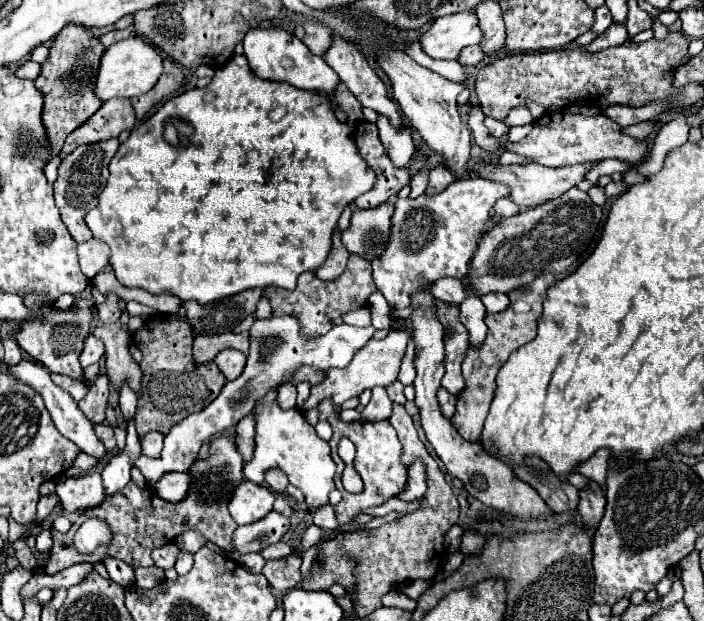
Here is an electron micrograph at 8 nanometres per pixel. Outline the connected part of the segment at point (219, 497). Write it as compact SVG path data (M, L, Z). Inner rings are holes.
M231 434L231 436L215 438L209 444L209 456L203 458L203 460L193 462L193 466L189 468L189 476L191 476L189 492L179 502L161 500L159 496L153 494L149 484L145 484L145 488L141 488L131 480L123 490L119 490L113 496L109 496L99 508L85 510L79 516L81 522L87 520L87 518L93 518L93 516L105 518L109 522L111 530L115 532L113 544L107 546L107 548L97 550L95 554L79 554L73 548L73 534L77 532L77 528L81 524L79 520L69 528L67 534L61 534L55 528L51 528L53 548L51 548L49 560L45 564L45 572L49 576L53 576L53 574L77 564L77 562L101 562L107 556L123 560L133 568L153 566L155 562L151 558L151 552L155 548L161 548L163 544L171 542L171 540L175 540L179 534L183 534L187 530L201 532L209 542L215 542L219 548L225 548L225 550L231 548L231 536L233 536L237 524L231 518L227 506L229 506L229 500L231 500L231 494L233 494L235 486L245 480L243 466L245 466L245 460L243 460L243 456L241 456L241 452L237 448L235 434Z

